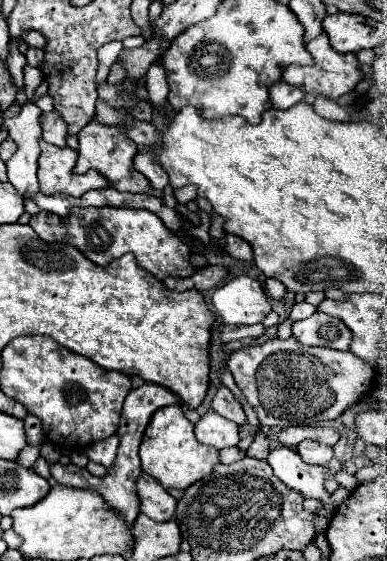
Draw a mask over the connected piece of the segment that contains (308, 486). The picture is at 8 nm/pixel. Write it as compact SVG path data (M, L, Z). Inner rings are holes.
M278 446L278 448L270 450L266 460L272 466L274 474L286 486L300 490L306 498L318 498L322 502L320 512L318 512L320 516L324 516L324 518L332 516L336 506L334 506L332 494L326 492L326 488L324 488L324 474L326 474L324 466L310 466L310 464L302 462L300 454L286 446Z

